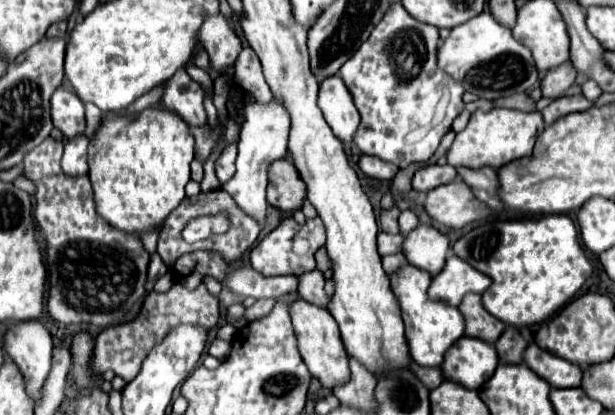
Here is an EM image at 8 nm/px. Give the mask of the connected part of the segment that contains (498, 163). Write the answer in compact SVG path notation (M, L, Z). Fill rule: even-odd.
M491 109L491 111L475 111L463 131L457 133L451 149L447 151L447 163L453 167L469 167L481 169L491 167L499 169L509 161L529 157L537 135L545 129L545 121L539 111L525 113L515 109Z

